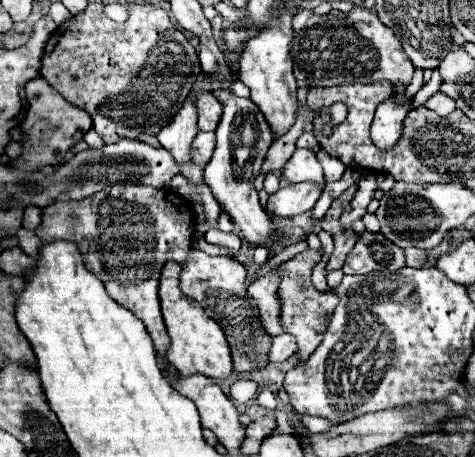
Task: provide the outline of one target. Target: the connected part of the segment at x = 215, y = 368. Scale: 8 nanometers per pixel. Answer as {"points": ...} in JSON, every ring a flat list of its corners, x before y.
{"points":[[167,262,165,268,163,268,163,272,161,272,161,280,159,280,161,312,163,312,163,320,165,320,169,338,171,338,171,348,167,352,169,354,167,362,181,376,203,374,203,376,225,380,233,372,229,344,227,344,225,334,219,328,219,324,205,314,205,310,201,308,201,304,197,304,195,300,189,300,181,292,181,288,179,288,181,268,183,266,179,262]]}

